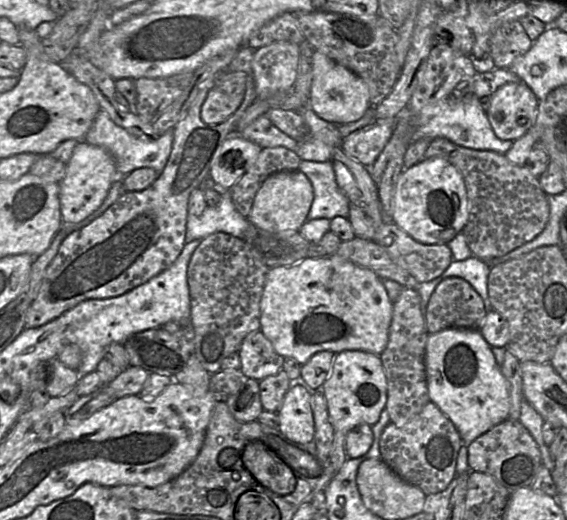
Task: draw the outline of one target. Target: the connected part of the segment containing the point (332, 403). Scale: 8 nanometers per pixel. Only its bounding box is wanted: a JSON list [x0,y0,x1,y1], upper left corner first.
[308,350,387,471]

